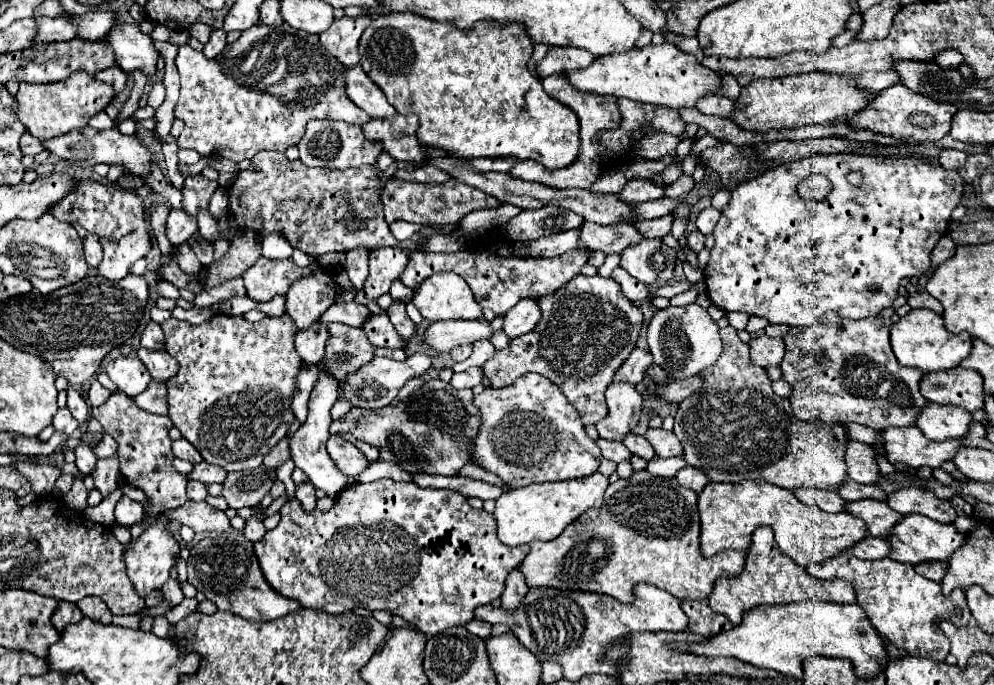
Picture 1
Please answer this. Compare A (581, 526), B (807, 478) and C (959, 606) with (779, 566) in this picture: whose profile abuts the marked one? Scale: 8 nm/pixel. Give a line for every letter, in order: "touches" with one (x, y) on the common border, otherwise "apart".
A: touches (728, 577)
B: apart
C: touches (818, 577)

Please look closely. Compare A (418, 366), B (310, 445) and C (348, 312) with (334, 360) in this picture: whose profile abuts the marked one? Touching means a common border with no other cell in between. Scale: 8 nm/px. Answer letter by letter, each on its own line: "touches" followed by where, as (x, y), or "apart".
A: touches (356, 371)
B: touches (330, 374)
C: touches (344, 324)

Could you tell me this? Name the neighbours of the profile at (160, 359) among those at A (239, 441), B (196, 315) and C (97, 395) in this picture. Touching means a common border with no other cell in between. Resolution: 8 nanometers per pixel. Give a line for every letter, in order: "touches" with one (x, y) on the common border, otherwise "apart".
A: touches (177, 363)
B: apart
C: apart

